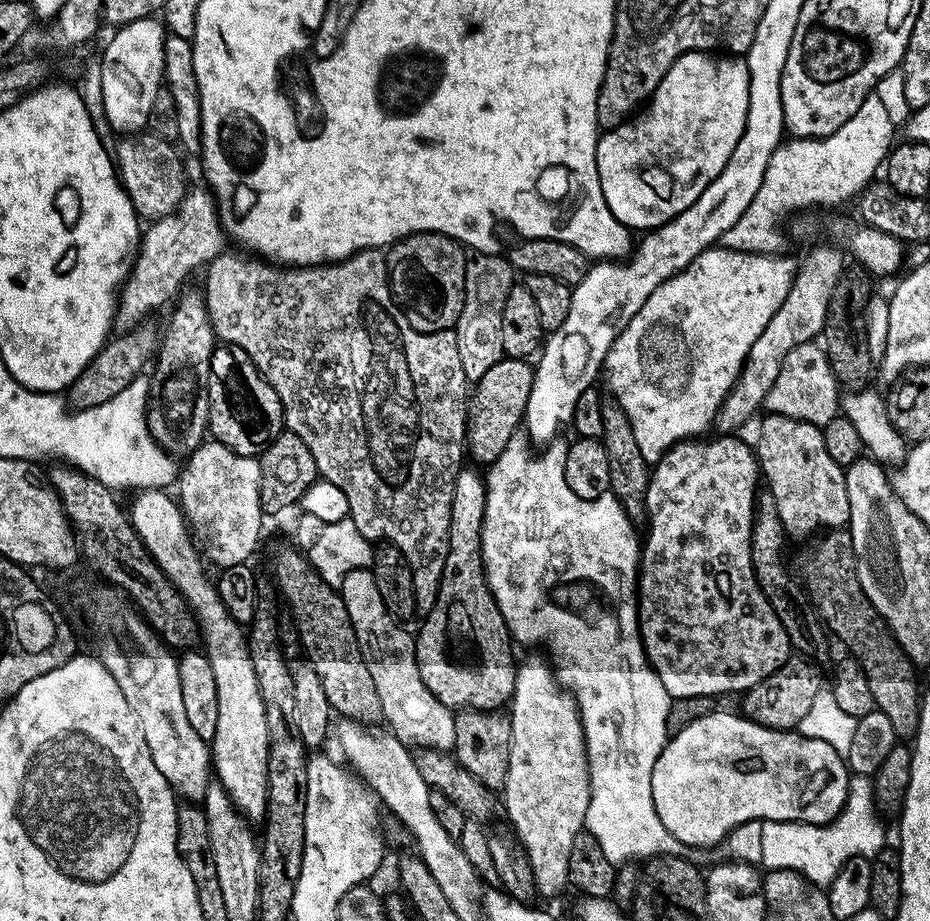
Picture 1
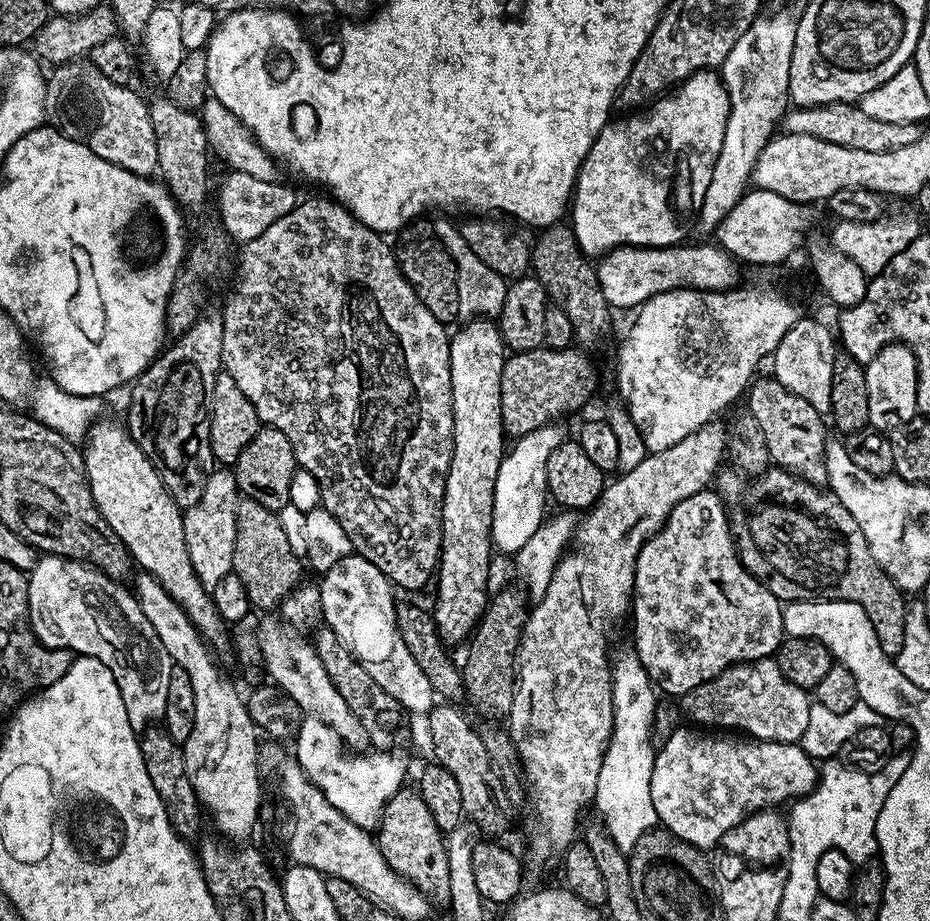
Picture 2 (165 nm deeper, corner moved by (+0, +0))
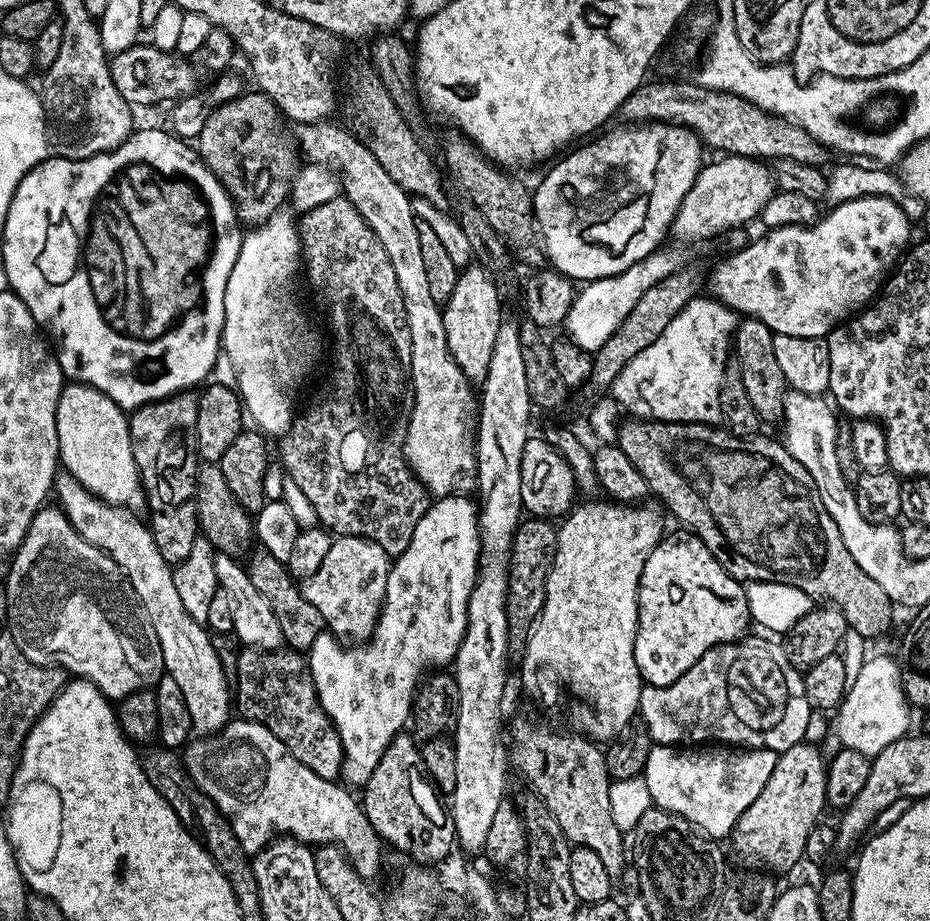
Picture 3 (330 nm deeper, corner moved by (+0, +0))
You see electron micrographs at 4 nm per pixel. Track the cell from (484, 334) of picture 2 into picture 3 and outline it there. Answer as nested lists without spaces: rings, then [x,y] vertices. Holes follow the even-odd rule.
[[[469,266],[461,271],[454,294],[442,308],[450,354],[454,362],[458,362],[464,377],[476,386],[483,385],[490,358],[494,355],[494,342],[502,319],[500,302],[502,295],[496,289],[491,273],[481,266]]]

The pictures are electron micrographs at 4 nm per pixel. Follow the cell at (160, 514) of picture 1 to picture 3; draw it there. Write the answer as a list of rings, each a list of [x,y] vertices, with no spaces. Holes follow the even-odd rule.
[[[65,383],[58,398],[56,425],[63,471],[82,482],[85,490],[99,500],[105,500],[115,508],[137,510],[143,509],[146,501],[144,487],[140,485],[140,471],[134,462],[128,421],[125,409],[89,384]]]

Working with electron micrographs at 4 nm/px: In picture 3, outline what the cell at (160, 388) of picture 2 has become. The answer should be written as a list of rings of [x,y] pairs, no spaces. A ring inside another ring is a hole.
[[[195,391],[178,392],[164,400],[144,404],[131,413],[128,421],[134,462],[140,471],[140,485],[144,487],[146,523],[158,546],[158,554],[170,566],[181,564],[190,554],[200,532],[196,518],[196,419],[198,399]]]

